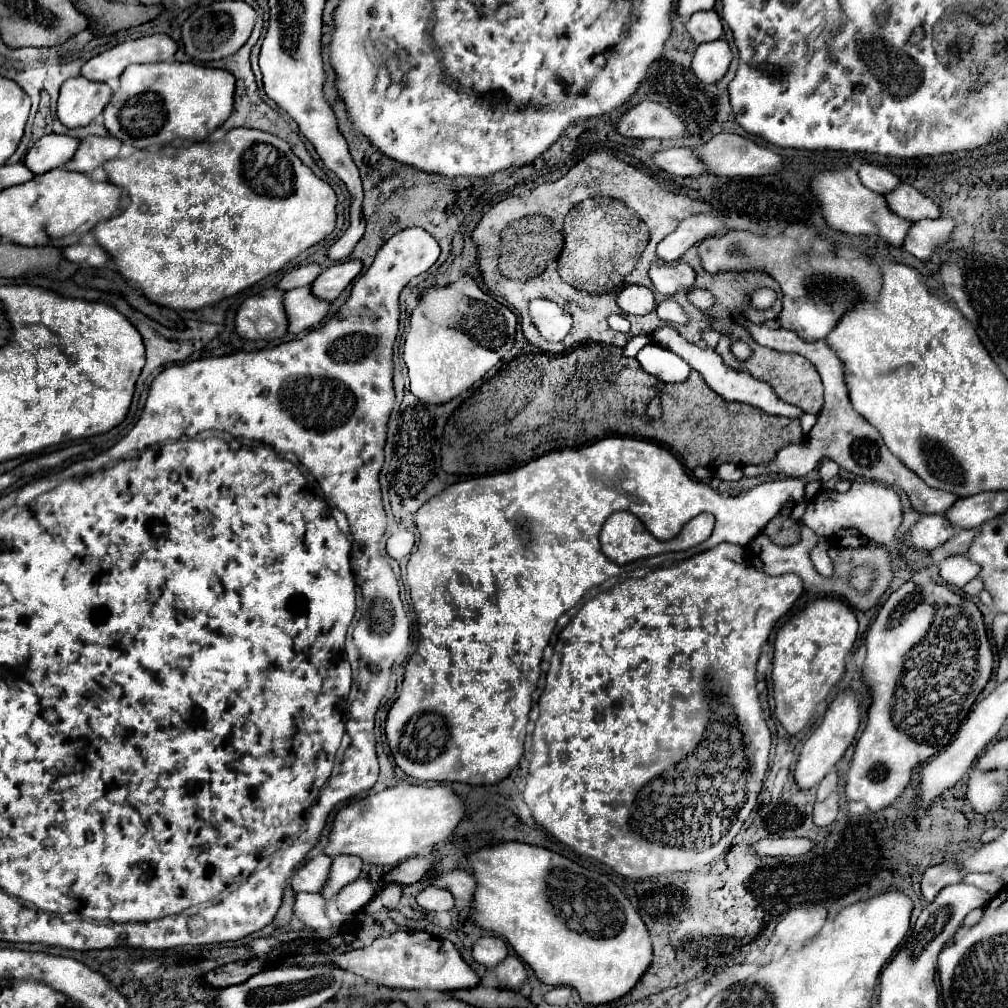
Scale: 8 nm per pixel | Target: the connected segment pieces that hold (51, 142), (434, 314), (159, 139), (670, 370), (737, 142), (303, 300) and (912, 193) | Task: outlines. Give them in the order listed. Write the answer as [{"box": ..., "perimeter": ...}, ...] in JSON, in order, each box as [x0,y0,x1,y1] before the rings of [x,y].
[{"box":[25,133,79,175],"perimeter":[[[57,133],[45,135],[35,143],[33,149],[29,149],[25,157],[25,165],[35,175],[47,173],[51,169],[65,165],[75,155],[77,147],[79,147],[79,139],[75,137],[57,135]]]},{"box":[403,277,517,405],"perimeter":[[[461,277],[453,285],[441,289],[427,289],[419,305],[411,313],[411,327],[403,345],[403,359],[409,369],[409,391],[427,405],[443,405],[467,391],[475,381],[479,381],[489,369],[493,369],[511,349],[513,335],[517,327],[517,317],[497,299],[483,293],[471,277]]]},{"box":[105,63,235,149],"perimeter":[[[149,63],[129,65],[121,75],[121,87],[105,107],[105,127],[111,137],[135,149],[171,143],[175,137],[205,141],[233,111],[235,77],[225,69],[195,63]]]},{"box":[637,345,691,383],"perimeter":[[[645,345],[639,355],[637,355],[637,361],[641,363],[641,367],[667,381],[667,383],[681,383],[687,379],[691,367],[679,357],[675,355],[673,351],[665,349],[665,347],[659,347],[659,345]]]},{"box":[695,133,785,177],"perimeter":[[[733,133],[715,135],[705,145],[695,149],[695,153],[699,155],[699,159],[705,161],[705,165],[711,169],[711,173],[723,175],[723,177],[761,177],[761,175],[771,175],[771,173],[779,173],[785,169],[781,155],[777,155],[775,151],[771,151],[763,145],[753,143],[747,137],[739,137]]]},{"box":[285,287,329,333],"perimeter":[[[309,287],[291,289],[285,293],[285,311],[289,317],[289,333],[301,333],[317,327],[329,313],[329,301],[313,295]]]},{"box":[887,183,941,221],"perimeter":[[[903,183],[899,189],[895,189],[895,193],[889,193],[887,203],[891,205],[891,211],[897,213],[903,219],[909,221],[921,221],[921,219],[939,219],[941,217],[941,207],[925,197],[923,193],[919,193],[915,187]]]}]

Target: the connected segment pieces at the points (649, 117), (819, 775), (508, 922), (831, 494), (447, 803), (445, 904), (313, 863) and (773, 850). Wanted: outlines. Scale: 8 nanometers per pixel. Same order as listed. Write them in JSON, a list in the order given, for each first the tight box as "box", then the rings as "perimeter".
[{"box":[617,101,691,139],"perimeter":[[[643,101],[629,109],[617,125],[617,131],[633,139],[681,139],[691,137],[683,121],[659,103]]]},{"box":[795,691,861,789],"perimeter":[[[841,691],[837,697],[829,703],[823,721],[819,727],[811,733],[811,737],[805,741],[797,767],[795,767],[795,781],[801,789],[811,789],[819,785],[819,781],[835,767],[835,763],[845,755],[847,747],[853,743],[857,731],[861,727],[861,695],[857,691]]]},{"box":[469,843,653,1005],"perimeter":[[[525,843],[485,847],[469,855],[469,863],[479,885],[475,893],[475,923],[507,939],[541,983],[553,987],[571,985],[583,1003],[605,1005],[627,995],[651,965],[653,949],[647,927],[609,877],[589,871],[549,849]]]},{"box":[803,481,903,544],"perimeter":[[[875,481],[853,482],[849,491],[846,493],[837,493],[831,489],[821,489],[809,503],[803,515],[803,523],[819,537],[825,537],[829,541],[839,541],[849,535],[849,526],[851,533],[855,537],[867,538],[870,542],[883,544],[883,538],[891,538],[891,533],[896,532],[896,521],[902,521],[903,511],[900,498],[891,487],[885,487]]]},{"box":[325,785,465,867],"perimeter":[[[395,785],[341,807],[329,835],[329,847],[325,851],[331,857],[347,853],[361,857],[365,863],[393,867],[427,847],[431,849],[447,841],[465,817],[465,803],[445,785]]]},{"box":[417,887,455,911],"perimeter":[[[427,887],[425,891],[421,891],[417,903],[427,911],[451,911],[455,907],[453,895],[447,889],[437,889],[437,887]]]},{"box":[291,855,333,893],"perimeter":[[[319,855],[315,859],[309,859],[293,877],[291,887],[299,893],[299,891],[307,891],[307,893],[319,893],[323,889],[323,885],[329,879],[329,871],[331,871],[331,863],[333,859],[327,855]]]},{"box":[749,837,813,857],"perimeter":[[[795,837],[795,839],[761,839],[749,847],[757,855],[773,857],[773,855],[803,855],[807,853],[807,849],[811,849],[811,845],[813,843],[809,839]]]}]

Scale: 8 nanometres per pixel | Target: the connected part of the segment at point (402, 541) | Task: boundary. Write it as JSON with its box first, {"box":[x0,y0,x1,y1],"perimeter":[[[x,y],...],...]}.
{"box":[385,529,415,561],"perimeter":[[[401,529],[401,531],[395,531],[395,533],[387,539],[387,547],[385,547],[385,549],[387,549],[387,553],[389,553],[393,559],[401,561],[403,557],[407,557],[407,555],[411,553],[413,543],[415,543],[413,533],[407,531],[407,529]]]}

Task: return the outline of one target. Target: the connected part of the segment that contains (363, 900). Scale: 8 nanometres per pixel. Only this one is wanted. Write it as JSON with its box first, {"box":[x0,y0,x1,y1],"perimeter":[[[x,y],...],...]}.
{"box":[337,879,373,913],"perimeter":[[[357,879],[337,893],[337,907],[341,913],[357,913],[373,899],[373,895],[373,885],[367,879]]]}

